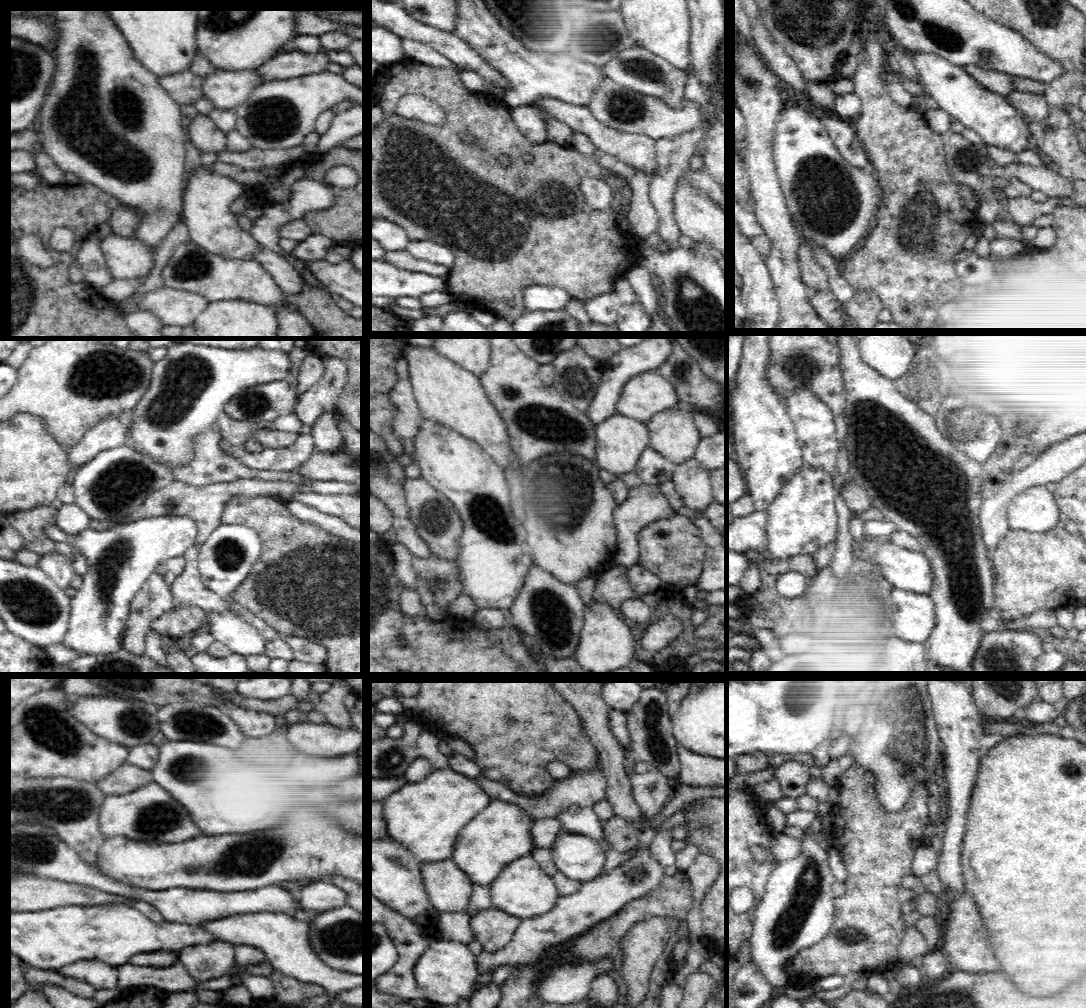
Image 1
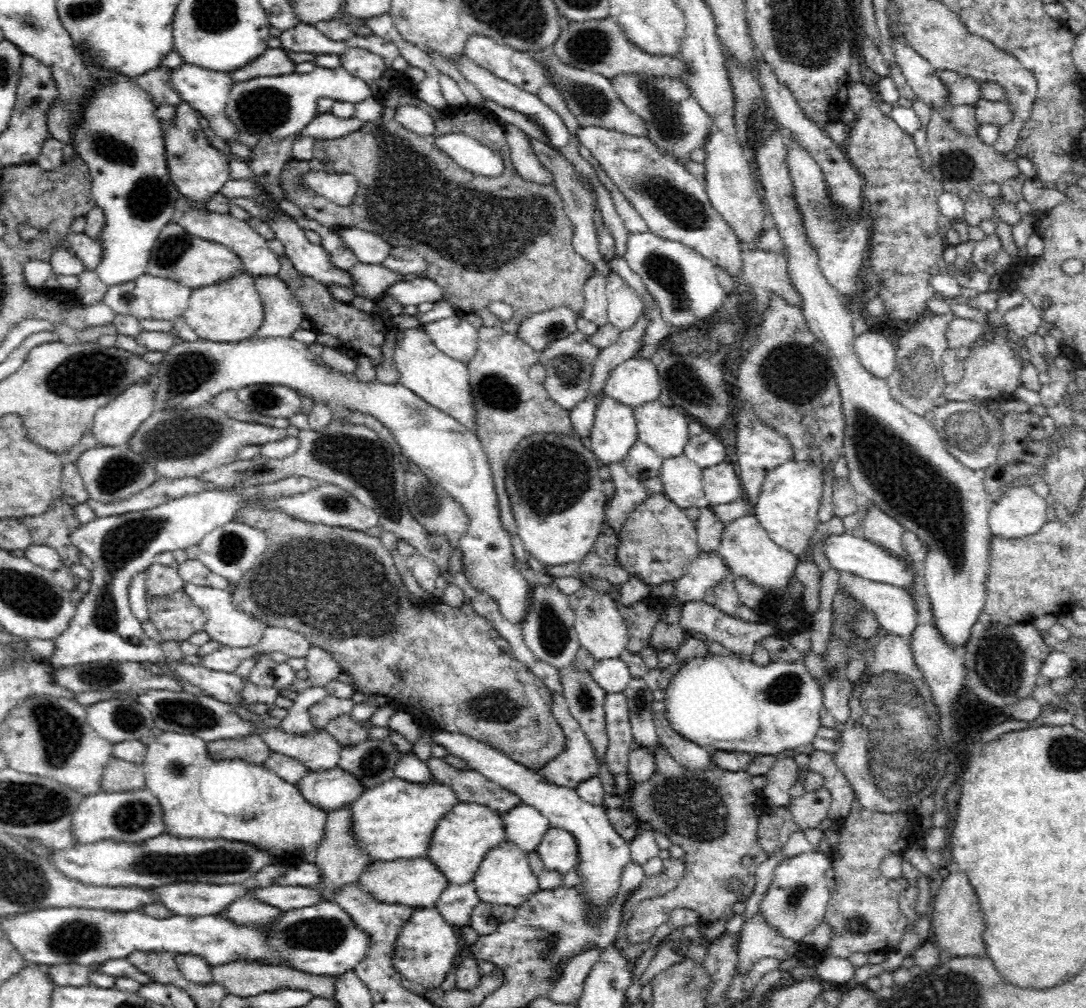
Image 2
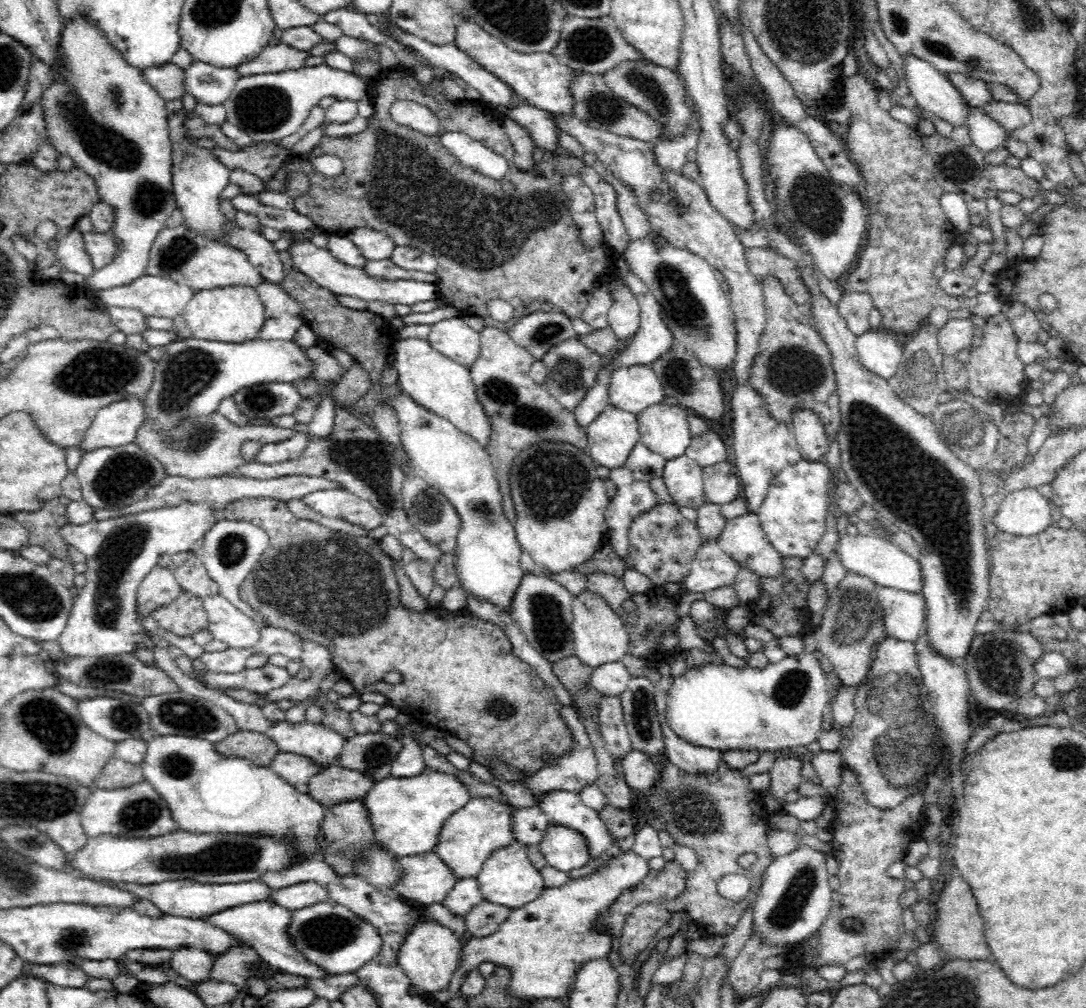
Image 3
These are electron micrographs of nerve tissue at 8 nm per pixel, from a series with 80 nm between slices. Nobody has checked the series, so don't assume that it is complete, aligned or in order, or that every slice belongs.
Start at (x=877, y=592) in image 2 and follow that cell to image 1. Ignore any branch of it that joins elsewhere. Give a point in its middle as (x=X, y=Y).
(x=913, y=615)

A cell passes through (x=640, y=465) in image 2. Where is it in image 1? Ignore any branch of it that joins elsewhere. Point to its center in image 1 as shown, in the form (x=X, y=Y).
(x=652, y=468)

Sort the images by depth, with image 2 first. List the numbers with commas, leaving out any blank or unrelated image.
2, 3, 1

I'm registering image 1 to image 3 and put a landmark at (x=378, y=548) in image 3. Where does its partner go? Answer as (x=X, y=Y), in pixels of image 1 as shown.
(x=385, y=550)

